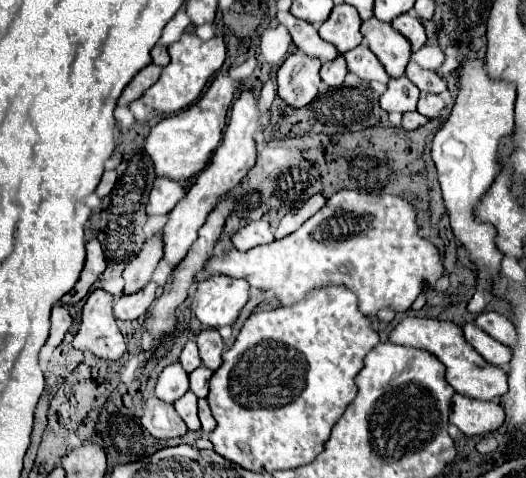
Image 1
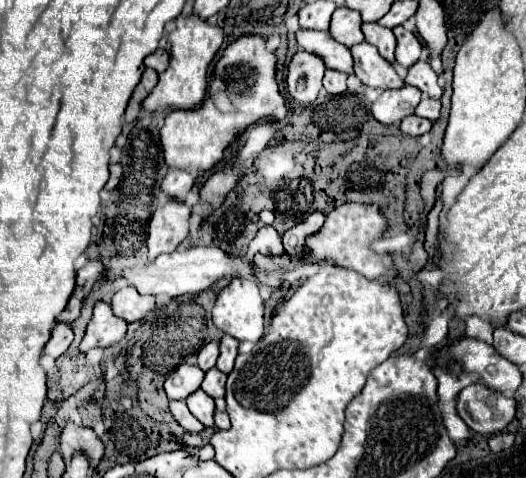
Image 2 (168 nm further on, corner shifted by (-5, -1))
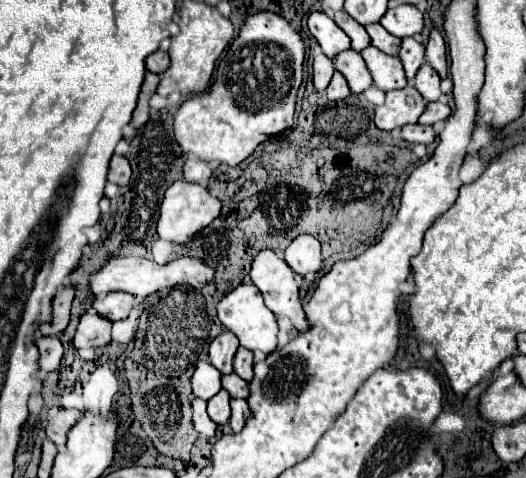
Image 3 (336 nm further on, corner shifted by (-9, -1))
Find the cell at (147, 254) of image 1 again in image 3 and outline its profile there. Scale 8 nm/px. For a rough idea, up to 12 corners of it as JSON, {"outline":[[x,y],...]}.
{"outline":[[177,180],[157,234],[187,244],[221,212],[207,186]]}

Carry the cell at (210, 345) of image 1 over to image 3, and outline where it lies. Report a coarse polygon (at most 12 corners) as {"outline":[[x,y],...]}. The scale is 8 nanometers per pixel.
{"outline":[[239,346],[235,372],[253,378],[253,352]]}

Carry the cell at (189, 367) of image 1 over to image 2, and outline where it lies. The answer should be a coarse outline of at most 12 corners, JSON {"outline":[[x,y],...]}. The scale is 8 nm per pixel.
{"outline":[[219,340],[199,350],[199,368],[215,368]]}

